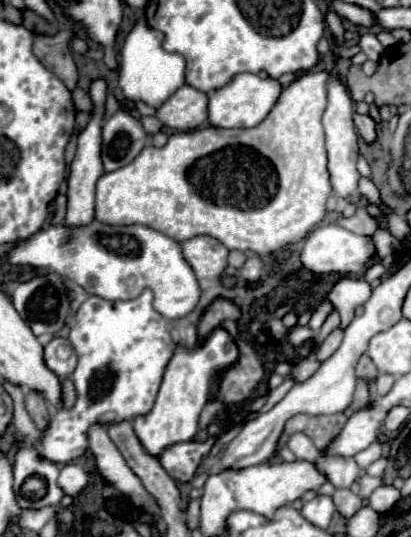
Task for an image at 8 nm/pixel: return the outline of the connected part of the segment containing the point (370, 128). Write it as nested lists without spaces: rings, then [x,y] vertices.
[[[354,115],[354,125],[364,143],[372,145],[376,141],[376,121],[370,115]]]

